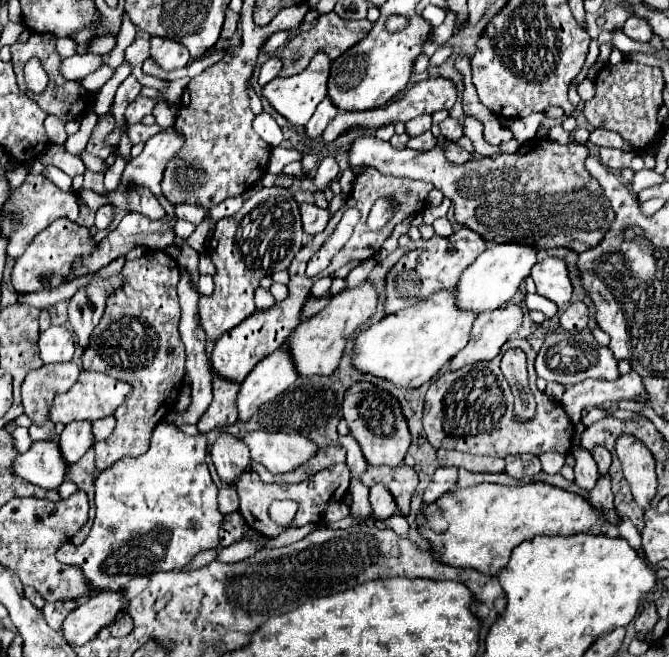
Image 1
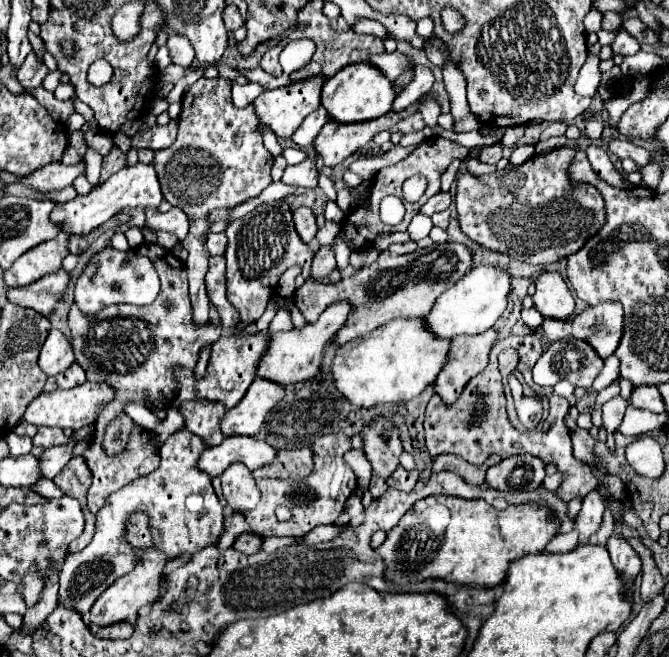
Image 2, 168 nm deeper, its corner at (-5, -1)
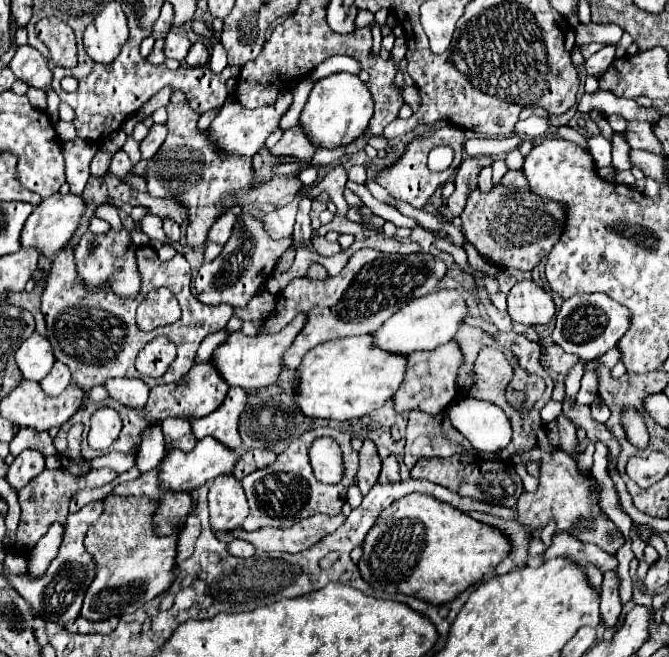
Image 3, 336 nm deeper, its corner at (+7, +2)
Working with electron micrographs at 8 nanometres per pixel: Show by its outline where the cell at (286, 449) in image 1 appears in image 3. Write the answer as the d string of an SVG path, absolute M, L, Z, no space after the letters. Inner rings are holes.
M204 437L202 441L196 443L196 447L188 453L180 451L180 449L170 449L162 463L158 465L158 481L160 481L160 487L164 491L174 491L174 493L180 493L180 491L192 491L192 489L198 489L202 485L206 485L208 481L214 481L218 475L228 475L232 473L234 469L234 463L238 461L238 455L234 451L230 451L228 447L224 447L222 443L218 443L216 439L212 437Z

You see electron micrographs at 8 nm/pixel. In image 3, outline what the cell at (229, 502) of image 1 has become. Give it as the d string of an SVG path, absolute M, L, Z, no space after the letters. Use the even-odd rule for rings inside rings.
M312 515L304 521L298 521L296 525L288 529L276 529L276 527L264 527L254 533L246 533L242 529L232 531L236 537L250 541L258 551L282 551L282 553L298 553L312 545L316 545L322 537L334 533L346 517L340 515Z

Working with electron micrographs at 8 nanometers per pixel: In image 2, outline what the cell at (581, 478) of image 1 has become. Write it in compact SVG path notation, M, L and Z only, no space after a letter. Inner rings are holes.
M592 490L582 500L582 510L576 516L576 530L580 532L580 544L586 544L590 536L598 530L604 514L604 500L598 490Z

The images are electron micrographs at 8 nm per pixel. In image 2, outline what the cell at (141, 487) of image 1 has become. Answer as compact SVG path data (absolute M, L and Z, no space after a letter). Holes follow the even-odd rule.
M186 428L172 434L160 448L160 466L148 476L140 476L108 496L106 504L96 514L96 534L94 540L80 552L68 554L60 572L60 592L58 602L76 608L80 614L86 614L96 598L112 586L120 576L128 574L130 568L138 564L136 548L132 548L124 536L128 526L128 516L132 512L148 514L148 528L156 534L154 548L162 550L170 560L182 554L196 554L212 544L222 534L222 504L212 488L212 478L204 476L196 468L200 452L208 444L200 436L188 432Z

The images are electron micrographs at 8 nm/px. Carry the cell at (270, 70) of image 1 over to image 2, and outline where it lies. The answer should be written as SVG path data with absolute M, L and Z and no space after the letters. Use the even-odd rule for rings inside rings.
M248 82L244 86L242 84L232 86L232 100L236 102L236 106L248 106L260 94L262 94L262 86L256 86L256 82Z

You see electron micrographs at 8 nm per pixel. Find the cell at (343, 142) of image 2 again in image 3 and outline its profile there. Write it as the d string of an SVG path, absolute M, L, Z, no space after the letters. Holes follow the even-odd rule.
M294 127L294 129L288 129L282 135L282 139L268 151L274 157L296 157L300 161L310 161L316 147L308 141L308 137L300 131L300 127Z

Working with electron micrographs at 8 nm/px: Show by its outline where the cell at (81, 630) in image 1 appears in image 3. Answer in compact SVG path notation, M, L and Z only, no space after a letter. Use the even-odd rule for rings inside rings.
M108 495L104 499L100 519L88 527L84 537L84 547L96 563L96 577L84 597L84 619L104 621L122 613L132 613L142 603L164 593L176 579L174 567L178 533L158 537L152 525L152 513L156 513L156 501L150 497Z

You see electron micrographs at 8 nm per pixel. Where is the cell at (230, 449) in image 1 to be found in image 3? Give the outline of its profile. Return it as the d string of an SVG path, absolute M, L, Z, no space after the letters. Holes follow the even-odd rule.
M220 475L208 491L210 527L214 533L234 531L248 517L248 503L242 485L232 475Z

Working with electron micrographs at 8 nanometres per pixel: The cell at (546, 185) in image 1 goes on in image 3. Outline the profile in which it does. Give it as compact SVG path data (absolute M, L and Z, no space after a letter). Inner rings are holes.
M508 171L498 187L494 187L490 193L482 193L480 189L472 191L468 197L468 203L464 211L460 213L462 219L462 233L464 237L484 255L490 259L492 265L498 269L518 269L518 271L532 271L554 247L554 243L560 239L564 231L564 207L556 201L540 199L538 195L530 193L528 183L524 179L522 171Z

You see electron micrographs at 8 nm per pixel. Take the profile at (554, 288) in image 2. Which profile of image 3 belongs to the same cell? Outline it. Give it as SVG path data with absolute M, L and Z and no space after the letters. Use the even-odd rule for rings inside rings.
M518 281L508 293L508 315L514 323L546 325L556 313L550 293L546 293L536 281Z

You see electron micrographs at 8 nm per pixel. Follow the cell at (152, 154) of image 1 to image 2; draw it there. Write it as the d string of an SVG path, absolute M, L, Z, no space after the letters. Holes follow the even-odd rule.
M134 164L134 166L126 166L120 172L116 172L114 176L110 176L110 180L106 180L104 184L98 184L90 194L86 196L76 196L74 200L60 204L54 212L52 212L52 222L60 222L64 226L64 232L68 234L88 234L94 228L98 228L100 224L104 224L106 220L110 220L116 212L122 212L126 208L146 208L146 206L160 206L162 202L162 190L160 190L160 182L156 176L156 168L154 164Z

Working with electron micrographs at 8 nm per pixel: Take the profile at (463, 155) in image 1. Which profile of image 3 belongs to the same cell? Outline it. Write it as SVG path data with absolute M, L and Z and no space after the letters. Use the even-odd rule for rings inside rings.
M490 165L480 171L480 175L478 175L478 187L484 193L488 193L492 189L492 167Z

